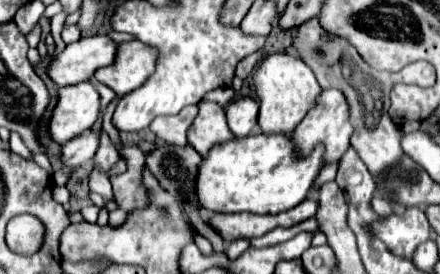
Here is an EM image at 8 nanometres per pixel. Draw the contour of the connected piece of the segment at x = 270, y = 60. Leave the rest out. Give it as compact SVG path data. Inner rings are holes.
M270 54L264 56L252 76L254 92L260 102L258 124L264 134L278 134L278 132L292 132L302 122L310 106L314 106L316 96L322 92L320 84L316 82L314 72L292 54Z

